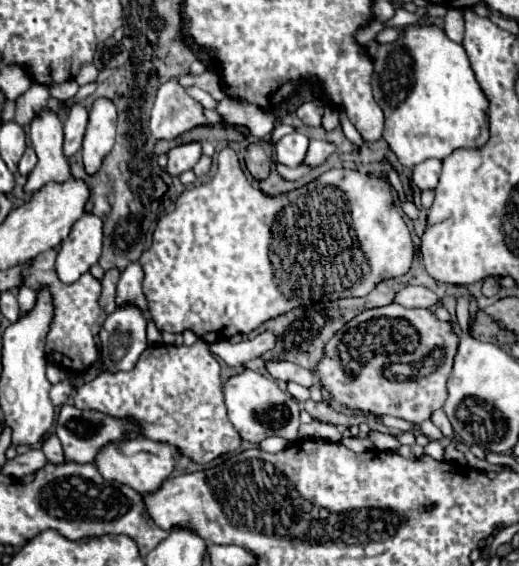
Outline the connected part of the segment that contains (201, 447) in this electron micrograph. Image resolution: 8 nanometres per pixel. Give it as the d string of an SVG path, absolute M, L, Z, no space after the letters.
M202 339L190 347L150 345L134 369L100 373L96 379L84 383L74 395L74 405L116 419L130 419L138 425L138 435L158 443L170 443L180 455L200 465L242 445L242 437L230 425L222 401L220 365Z

